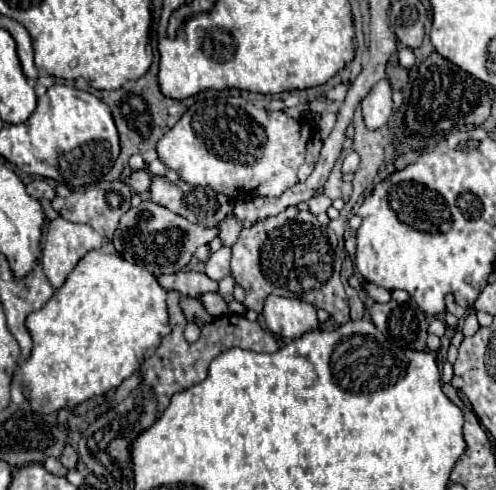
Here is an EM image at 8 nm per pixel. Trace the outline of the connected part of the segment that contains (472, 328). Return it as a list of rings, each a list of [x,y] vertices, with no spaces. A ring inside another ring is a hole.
[[[470,311],[466,317],[464,317],[464,321],[462,321],[462,333],[466,335],[466,337],[470,337],[470,335],[474,335],[478,329],[480,329],[480,325],[478,325],[478,319],[476,319],[476,313],[474,311]]]

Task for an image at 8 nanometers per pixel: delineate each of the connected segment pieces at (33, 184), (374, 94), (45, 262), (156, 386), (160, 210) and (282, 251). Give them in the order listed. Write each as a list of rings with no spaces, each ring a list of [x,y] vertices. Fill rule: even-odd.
[[[36,179],[36,181],[30,181],[28,185],[26,185],[26,191],[28,191],[28,195],[30,197],[34,197],[34,199],[54,199],[56,197],[56,191],[54,191],[54,187],[50,187],[46,181],[42,181],[42,179]]]
[[[382,79],[362,99],[362,115],[364,115],[366,127],[380,129],[382,125],[386,125],[390,113],[392,113],[392,89],[388,79]]]
[[[62,217],[54,219],[42,247],[42,267],[52,287],[62,287],[76,263],[88,251],[102,247],[102,243],[102,235],[90,225],[72,223]]]
[[[172,293],[168,295],[168,313],[170,313],[170,335],[166,335],[160,343],[160,347],[156,349],[156,353],[152,355],[152,359],[146,359],[140,367],[140,375],[142,375],[142,383],[148,385],[150,389],[154,389],[156,399],[158,399],[158,415],[162,415],[162,411],[166,409],[166,405],[170,403],[174,393],[180,393],[182,389],[188,389],[190,385],[196,385],[198,381],[204,381],[208,365],[214,357],[218,357],[218,353],[232,349],[232,347],[240,347],[240,349],[252,349],[252,351],[260,351],[260,353],[272,353],[278,349],[276,339],[266,333],[256,321],[248,321],[242,315],[222,315],[218,319],[214,319],[212,323],[208,323],[206,327],[202,327],[202,333],[198,337],[198,341],[188,343],[184,339],[184,315],[182,309],[178,305],[180,295]]]
[[[142,201],[138,207],[132,207],[122,215],[112,243],[126,261],[144,265],[152,275],[162,275],[182,271],[182,267],[190,263],[196,247],[208,245],[214,239],[214,235],[218,235],[218,227],[206,229],[194,225],[188,219],[174,215],[166,207],[160,207],[152,201]]]
[[[286,207],[278,215],[266,217],[250,229],[242,229],[238,241],[232,245],[230,265],[236,285],[240,285],[248,297],[248,309],[254,309],[256,313],[262,311],[264,299],[274,293],[312,303],[314,307],[328,311],[338,325],[350,321],[350,309],[340,279],[342,255],[338,249],[338,239],[334,231],[330,227],[322,227],[310,211]],[[262,249],[264,273],[260,265]]]

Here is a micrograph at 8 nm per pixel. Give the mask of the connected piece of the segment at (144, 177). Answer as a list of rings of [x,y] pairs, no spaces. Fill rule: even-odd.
[[[132,171],[132,175],[130,175],[130,179],[128,179],[128,185],[130,185],[130,189],[132,191],[136,191],[136,193],[148,193],[148,189],[150,189],[150,175],[148,175],[148,171]]]

